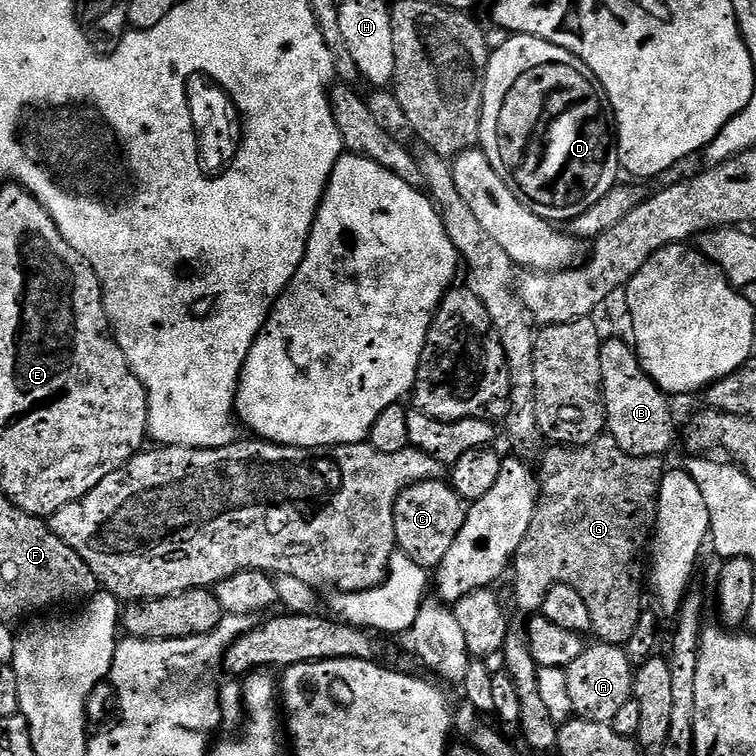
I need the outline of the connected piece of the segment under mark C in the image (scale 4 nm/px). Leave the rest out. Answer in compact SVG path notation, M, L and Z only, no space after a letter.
M439 479L412 484L406 490L402 490L394 506L397 549L414 562L418 562L418 566L426 570L436 569L442 558L446 558L450 546L454 546L454 538L458 538L458 530L462 530L465 511L465 501L460 499L451 483Z

